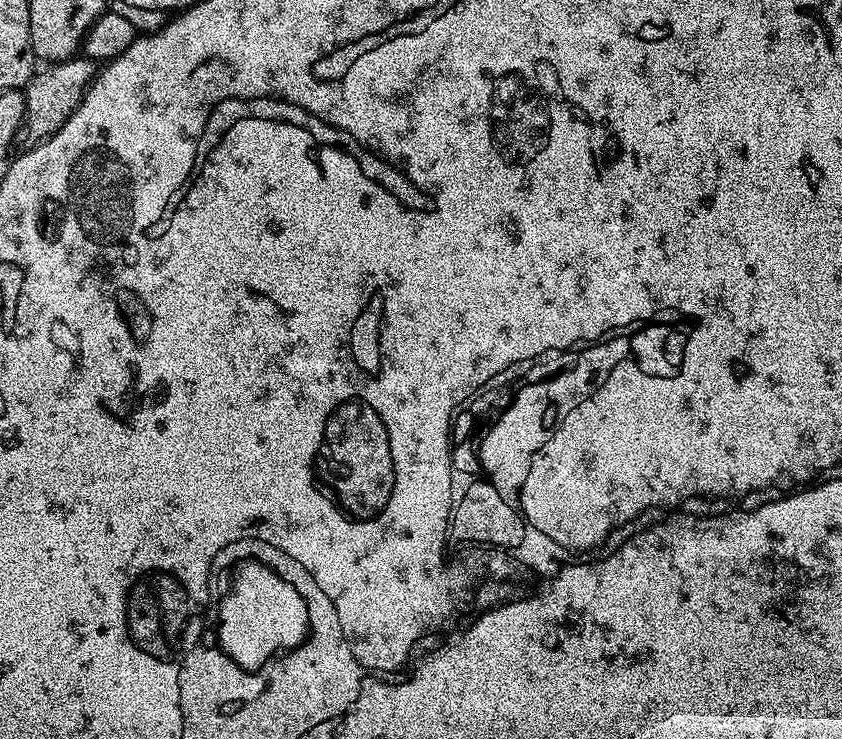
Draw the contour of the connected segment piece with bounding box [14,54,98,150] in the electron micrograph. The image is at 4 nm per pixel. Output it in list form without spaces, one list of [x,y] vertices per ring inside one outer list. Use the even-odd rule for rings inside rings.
[[[77,54],[70,60],[49,63],[45,68],[48,69],[44,73],[41,71],[33,75],[23,89],[24,121],[14,141],[15,147],[20,150],[27,150],[39,144],[41,140],[49,140],[74,114],[84,92],[96,79],[98,64],[83,54]]]

